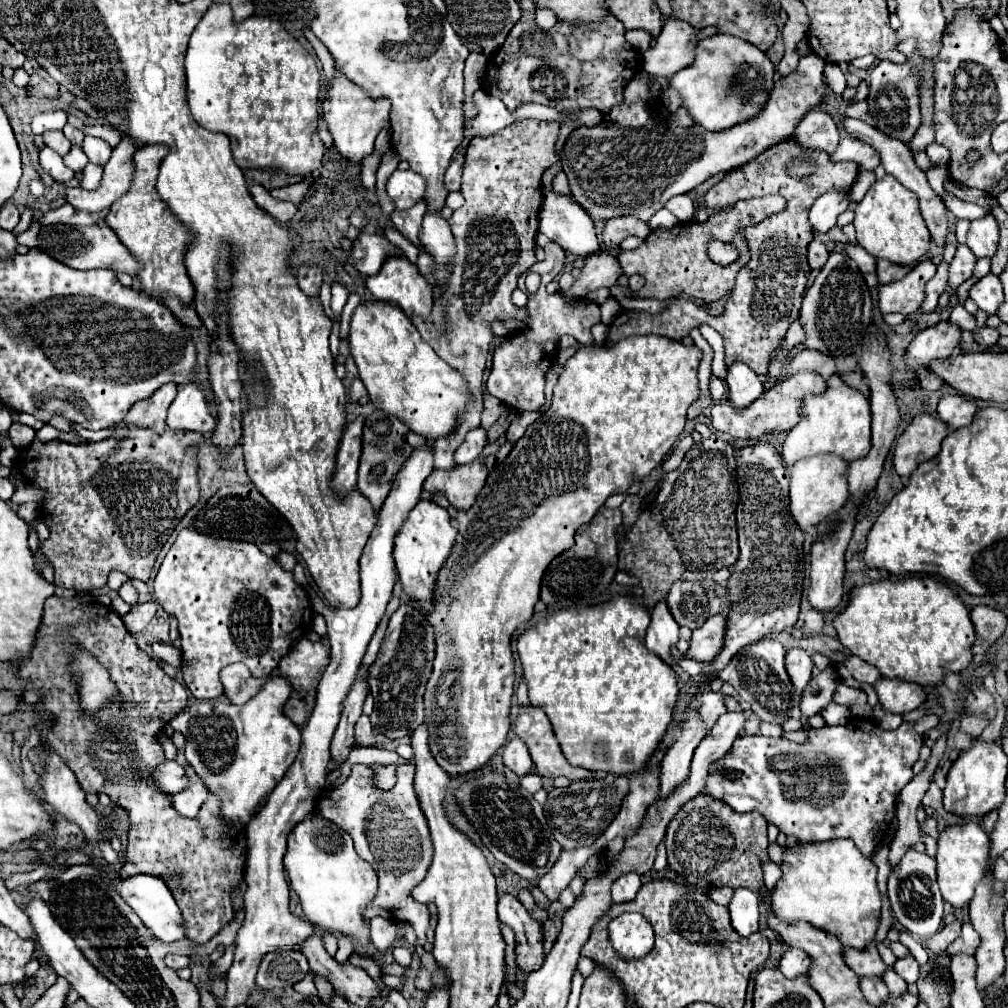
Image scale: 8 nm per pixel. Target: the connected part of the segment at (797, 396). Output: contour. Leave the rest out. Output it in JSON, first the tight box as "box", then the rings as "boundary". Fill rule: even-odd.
{"box":[711,371,825,439],"boundary":[[[799,371],[795,375],[791,375],[789,379],[785,377],[775,389],[765,391],[755,403],[753,407],[745,409],[745,411],[735,411],[731,405],[727,403],[715,403],[711,407],[711,421],[713,421],[713,429],[733,437],[733,439],[757,439],[763,437],[765,433],[777,435],[777,433],[787,433],[795,427],[795,423],[799,423],[799,405],[803,401],[803,395],[809,393],[821,393],[825,391],[825,379],[815,373],[815,371]]]}

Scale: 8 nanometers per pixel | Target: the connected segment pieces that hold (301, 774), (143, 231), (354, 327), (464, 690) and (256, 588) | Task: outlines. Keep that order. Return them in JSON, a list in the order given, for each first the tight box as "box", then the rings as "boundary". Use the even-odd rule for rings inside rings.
[{"box":[225,445,433,1007],"boundary":[[[433,445],[419,447],[413,451],[413,455],[405,461],[405,467],[397,473],[397,479],[393,481],[393,489],[389,497],[385,499],[381,511],[379,511],[379,523],[375,531],[371,533],[367,547],[361,557],[361,587],[363,595],[355,609],[331,609],[325,607],[321,615],[327,621],[327,635],[331,641],[331,661],[329,667],[325,667],[323,677],[317,687],[317,699],[315,709],[309,717],[309,721],[303,727],[303,745],[301,751],[285,773],[285,779],[271,791],[271,795],[265,801],[265,807],[257,811],[257,815],[247,825],[247,869],[245,869],[245,921],[235,937],[235,957],[233,965],[229,967],[225,975],[227,991],[225,1003],[229,1007],[237,1007],[237,1003],[247,1003],[253,987],[255,987],[255,975],[261,959],[265,953],[275,949],[299,949],[305,939],[315,935],[315,927],[301,917],[293,917],[289,911],[289,885],[285,879],[283,869],[283,855],[287,849],[287,837],[289,831],[303,821],[315,807],[317,795],[321,795],[325,787],[327,777],[327,763],[329,763],[329,745],[335,733],[335,727],[339,723],[341,715],[341,703],[345,701],[345,691],[349,691],[349,683],[353,683],[353,675],[357,675],[361,667],[361,659],[365,655],[365,649],[377,629],[377,623],[381,621],[385,607],[393,595],[395,585],[395,561],[393,561],[393,541],[395,533],[405,521],[407,513],[417,505],[421,499],[423,481],[433,471]]]},{"box":[107,145,193,305],"boundary":[[[149,145],[139,147],[133,153],[133,181],[129,191],[113,203],[107,225],[117,233],[123,245],[129,247],[129,251],[139,259],[145,267],[139,271],[139,287],[143,293],[151,297],[159,297],[161,293],[169,291],[175,293],[183,305],[189,305],[193,301],[193,283],[189,283],[189,275],[185,271],[185,247],[189,247],[189,231],[185,231],[183,223],[177,223],[177,217],[165,207],[165,201],[161,195],[157,195],[157,175],[161,159],[169,153],[169,147],[161,145]]]},{"box":[349,301,471,441],"boundary":[[[381,301],[361,303],[351,317],[349,349],[359,369],[359,379],[377,409],[397,415],[411,431],[423,435],[427,441],[453,431],[471,395],[465,387],[467,383],[421,339],[401,307]]]},{"box":[425,335,703,775],"boundary":[[[633,335],[627,337],[625,341],[615,343],[613,347],[581,347],[577,355],[573,355],[565,367],[563,373],[559,375],[559,415],[545,411],[535,423],[531,423],[525,431],[525,435],[515,443],[511,453],[505,457],[505,461],[495,467],[489,477],[485,487],[479,491],[475,505],[469,511],[457,511],[455,517],[451,517],[453,527],[459,531],[453,551],[449,553],[449,559],[445,561],[445,567],[441,567],[435,583],[435,593],[433,593],[433,611],[427,615],[429,625],[435,631],[435,661],[433,661],[433,673],[427,681],[425,689],[425,723],[429,723],[429,749],[433,751],[435,761],[451,775],[465,775],[469,771],[475,771],[483,767],[495,751],[507,743],[507,733],[511,727],[511,695],[513,695],[513,683],[515,683],[515,661],[511,655],[511,635],[517,627],[525,625],[533,617],[535,603],[539,601],[539,587],[541,587],[541,577],[547,569],[547,565],[573,547],[573,535],[577,533],[579,527],[587,525],[595,511],[605,505],[605,501],[615,495],[615,493],[625,493],[633,479],[645,479],[661,461],[663,457],[673,449],[675,441],[683,433],[685,427],[685,415],[691,403],[697,401],[699,397],[699,379],[697,379],[697,369],[701,363],[703,353],[697,347],[685,347],[679,341],[659,337],[659,335]]]},{"box":[153,527,313,701],"boundary":[[[187,527],[179,533],[157,571],[153,593],[165,613],[177,619],[177,631],[183,645],[183,681],[199,701],[217,699],[223,695],[219,671],[231,663],[245,663],[253,677],[271,675],[279,661],[289,653],[289,647],[293,647],[297,639],[305,637],[313,629],[313,609],[309,596],[303,587],[293,581],[293,573],[283,571],[275,559],[261,553],[253,543],[217,539],[205,533],[201,537],[201,533],[197,535],[195,527]]]}]

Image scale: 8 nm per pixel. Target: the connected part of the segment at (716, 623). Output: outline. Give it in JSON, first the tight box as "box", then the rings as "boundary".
{"box":[685,613,725,663],"boundary":[[[725,613],[713,615],[709,621],[705,621],[703,627],[695,629],[689,641],[689,649],[685,653],[687,659],[693,659],[697,663],[705,663],[709,659],[715,659],[715,655],[723,647],[723,635],[725,635]]]}

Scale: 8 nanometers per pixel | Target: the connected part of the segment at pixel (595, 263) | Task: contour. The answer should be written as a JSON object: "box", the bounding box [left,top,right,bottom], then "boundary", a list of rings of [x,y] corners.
{"box":[561,251,623,299],"boundary":[[[607,251],[593,253],[587,257],[587,265],[581,269],[581,275],[575,281],[575,285],[569,291],[561,291],[561,295],[569,297],[569,299],[581,299],[593,289],[615,285],[621,275],[623,275],[623,271],[621,271],[621,265],[617,263],[615,255],[611,255]]]}

